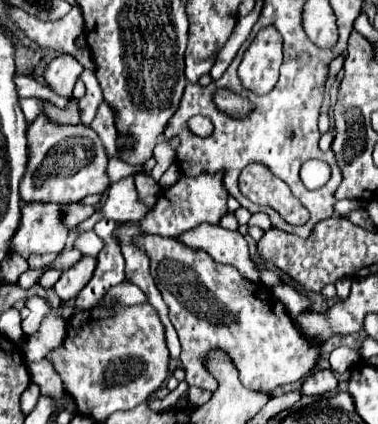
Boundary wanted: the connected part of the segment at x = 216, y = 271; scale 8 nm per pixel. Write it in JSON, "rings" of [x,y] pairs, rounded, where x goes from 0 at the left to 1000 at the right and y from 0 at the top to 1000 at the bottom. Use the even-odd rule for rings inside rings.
{"rings":[[[376,554],[360,564],[360,573],[370,583],[381,583],[386,597],[397,601],[402,649],[413,658],[418,682],[429,686],[429,700],[434,700],[444,729],[450,729],[450,757],[466,771],[476,809],[481,809],[476,847],[487,856],[497,908],[513,908],[513,913],[529,913],[529,917],[545,917],[561,927],[571,922],[577,903],[540,866],[540,851],[556,828],[593,828],[614,847],[619,866],[630,870],[635,903],[646,913],[656,913],[661,922],[683,922],[683,927],[720,927],[730,913],[783,903],[783,899],[804,894],[836,866],[836,856],[852,837],[847,809],[815,800],[783,771],[783,762],[772,757],[772,748],[762,743],[751,719],[720,696],[720,682],[709,682],[704,672],[688,672],[688,667],[661,667],[624,639],[624,630],[582,625],[550,597],[497,587],[455,559]]]}

